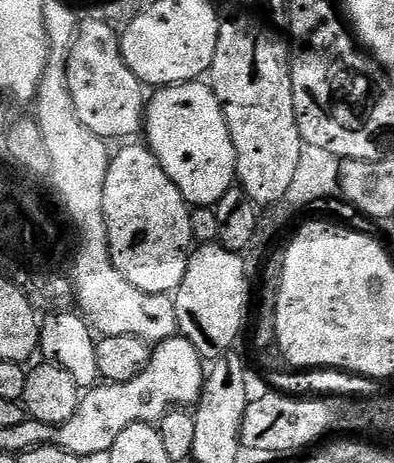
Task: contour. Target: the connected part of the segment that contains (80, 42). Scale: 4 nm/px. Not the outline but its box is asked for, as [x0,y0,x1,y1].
[66,20,148,140]

